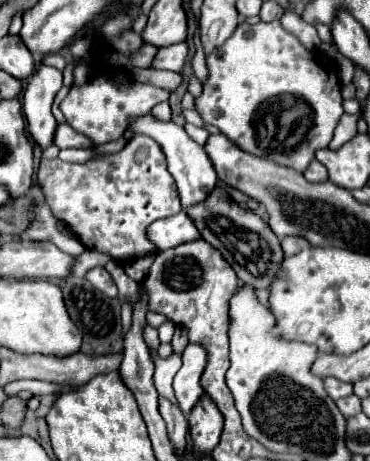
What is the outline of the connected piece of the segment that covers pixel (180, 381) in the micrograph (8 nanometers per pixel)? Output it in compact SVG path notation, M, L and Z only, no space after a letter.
M188 344L182 352L182 368L174 376L174 390L180 404L180 410L190 412L190 408L200 400L204 394L200 386L200 376L206 368L208 352L202 348L202 344Z

